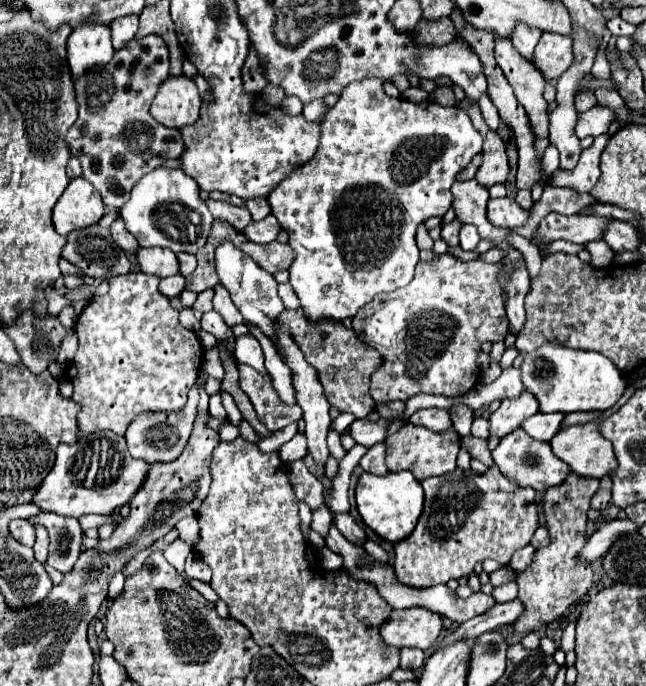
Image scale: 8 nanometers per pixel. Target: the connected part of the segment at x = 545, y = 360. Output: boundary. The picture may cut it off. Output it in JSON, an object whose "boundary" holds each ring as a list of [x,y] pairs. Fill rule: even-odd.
{"boundary":[[[558,344],[542,346],[526,356],[526,360],[522,362],[522,382],[524,382],[524,388],[532,390],[532,394],[538,398],[540,412],[562,412],[562,414],[594,412],[594,410],[606,412],[622,398],[628,386],[626,376],[606,356],[598,352],[588,352],[588,350],[572,350]]]}

